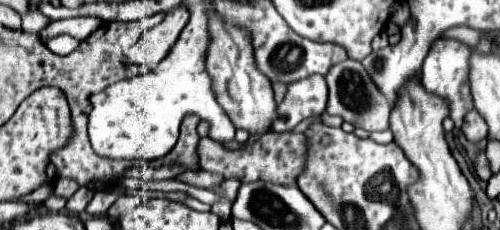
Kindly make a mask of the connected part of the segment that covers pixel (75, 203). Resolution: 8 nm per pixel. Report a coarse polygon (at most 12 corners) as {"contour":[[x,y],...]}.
{"contour":[[79,188],[69,200],[71,214],[83,214],[87,202],[93,198],[89,188]]}

